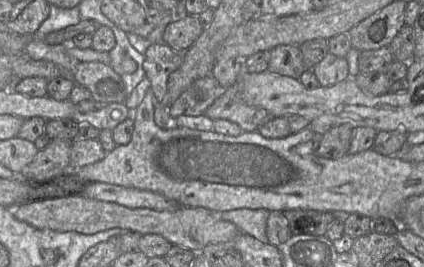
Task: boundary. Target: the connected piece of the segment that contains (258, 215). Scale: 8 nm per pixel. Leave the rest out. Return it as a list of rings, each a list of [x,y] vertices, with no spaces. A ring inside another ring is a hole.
[[[234,209],[220,212],[220,217],[237,226],[240,233],[253,236],[263,243],[269,243],[266,234],[267,219],[270,211],[267,209]]]

